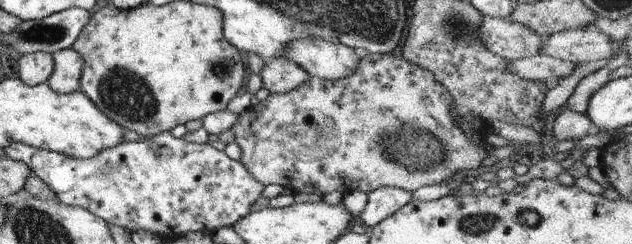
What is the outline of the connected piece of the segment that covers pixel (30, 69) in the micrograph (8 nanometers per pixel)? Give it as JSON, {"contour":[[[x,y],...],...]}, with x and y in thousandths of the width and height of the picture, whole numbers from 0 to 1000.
{"contour":[[[74,213],[40,221],[28,238],[30,328],[52,357],[78,332],[85,287],[85,242]]]}

